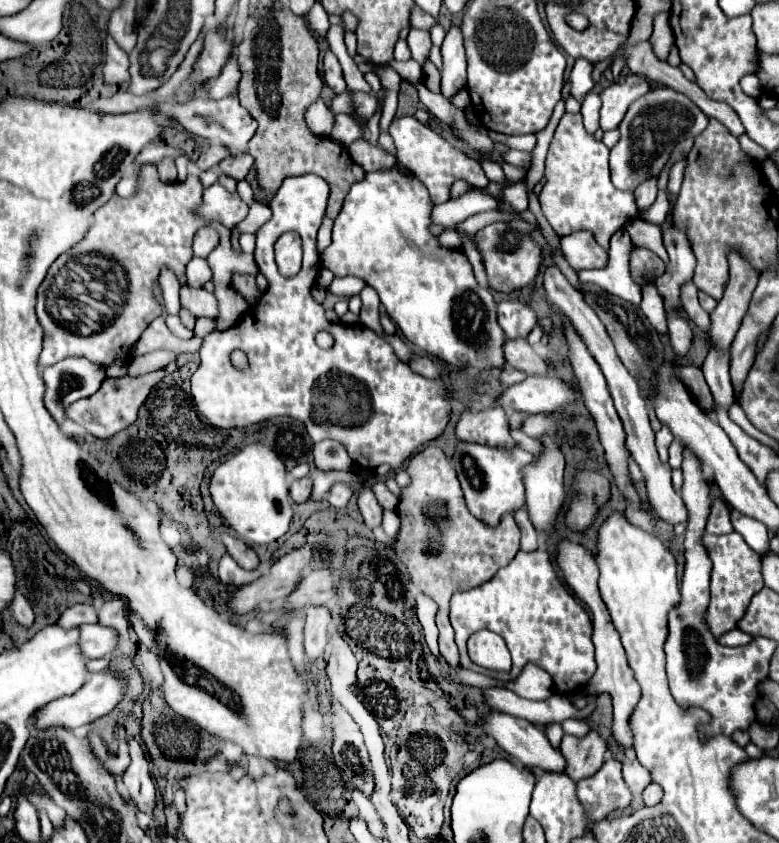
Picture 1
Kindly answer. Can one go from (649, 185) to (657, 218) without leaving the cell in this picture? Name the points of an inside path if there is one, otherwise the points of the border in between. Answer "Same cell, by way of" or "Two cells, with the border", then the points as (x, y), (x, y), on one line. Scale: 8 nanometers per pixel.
Two cells, with the border (640, 210), (643, 210), (647, 207), (651, 207), (651, 205), (656, 201), (657, 193), (659, 191)

